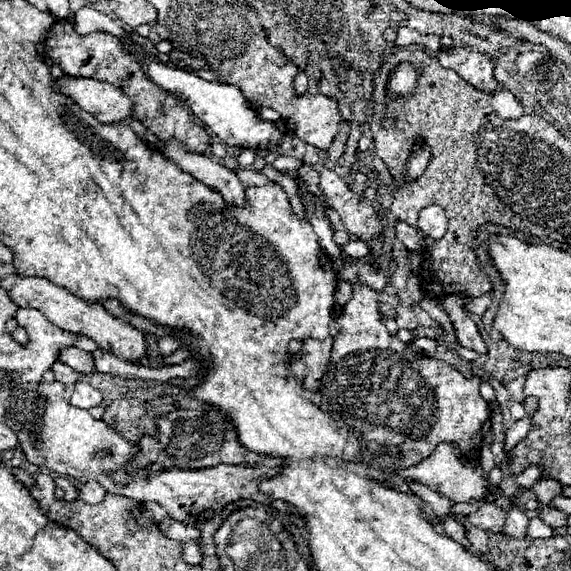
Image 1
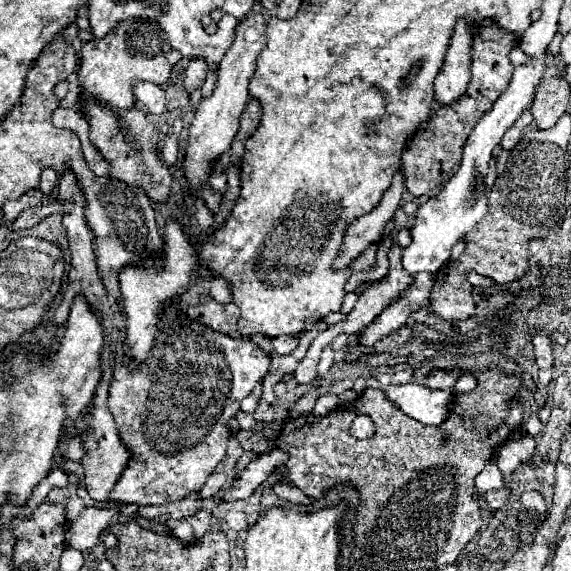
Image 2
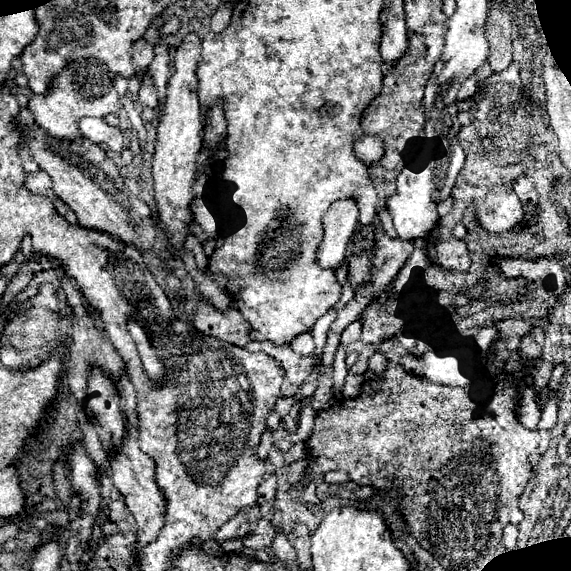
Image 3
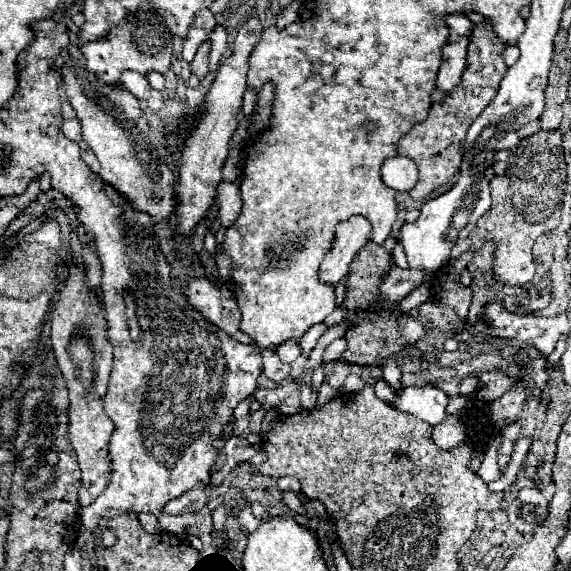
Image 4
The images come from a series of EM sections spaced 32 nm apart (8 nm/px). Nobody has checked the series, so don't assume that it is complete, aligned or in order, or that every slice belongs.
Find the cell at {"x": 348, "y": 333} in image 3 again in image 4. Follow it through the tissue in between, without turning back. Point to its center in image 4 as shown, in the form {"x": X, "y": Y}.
{"x": 333, "y": 353}

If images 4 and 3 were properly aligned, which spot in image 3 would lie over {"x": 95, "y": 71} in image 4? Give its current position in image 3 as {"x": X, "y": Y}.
{"x": 48, "y": 125}

